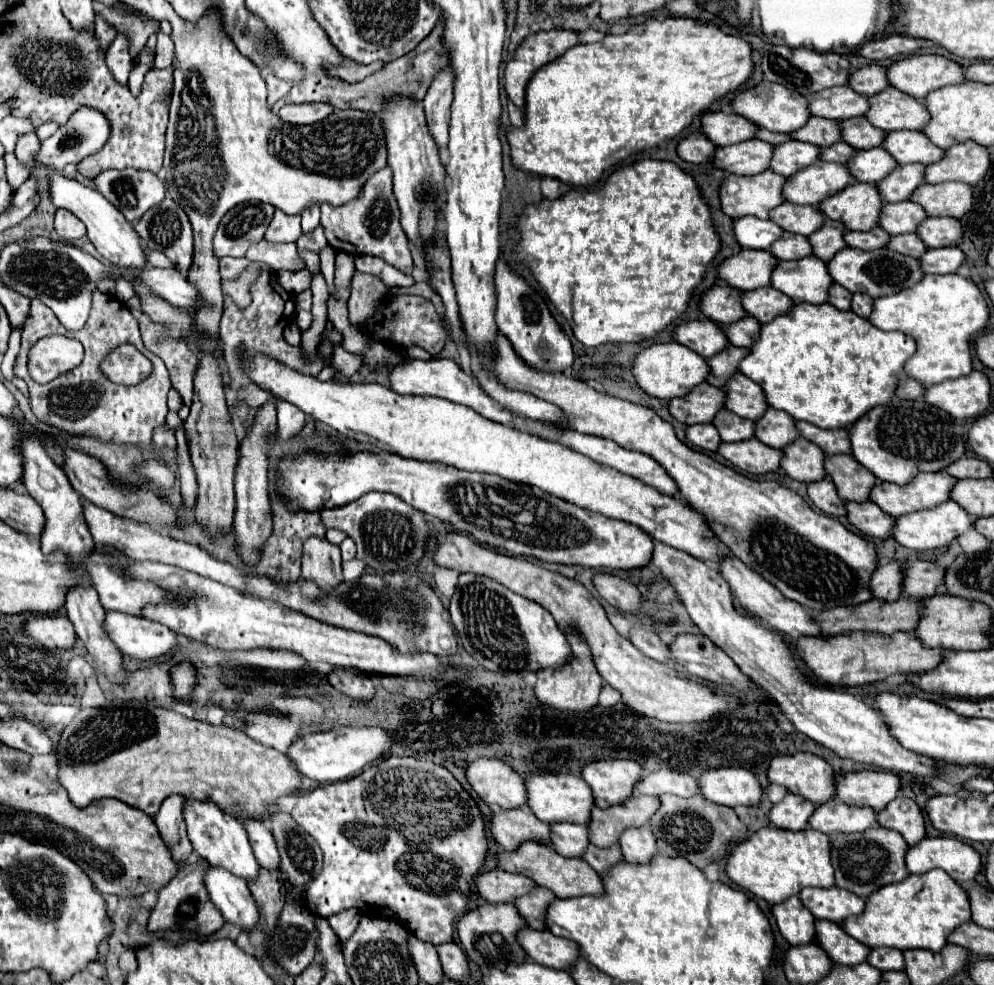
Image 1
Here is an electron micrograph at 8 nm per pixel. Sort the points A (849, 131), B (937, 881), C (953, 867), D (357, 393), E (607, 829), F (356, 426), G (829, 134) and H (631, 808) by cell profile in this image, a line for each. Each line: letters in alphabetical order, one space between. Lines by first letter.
A
B
C
D F
E H
G

